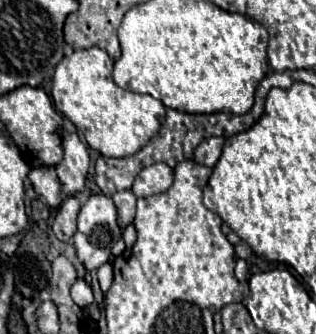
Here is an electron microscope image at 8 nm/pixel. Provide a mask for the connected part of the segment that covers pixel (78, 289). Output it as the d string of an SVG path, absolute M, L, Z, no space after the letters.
M83 279L75 281L75 285L71 287L71 297L73 297L73 301L79 307L87 307L87 305L93 303L93 291L91 291L91 287Z

